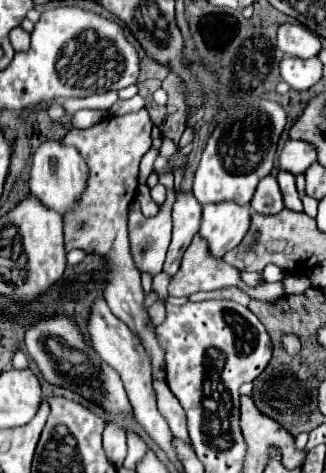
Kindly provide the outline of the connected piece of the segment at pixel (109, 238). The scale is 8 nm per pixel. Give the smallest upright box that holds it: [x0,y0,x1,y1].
[59,109,165,381]

